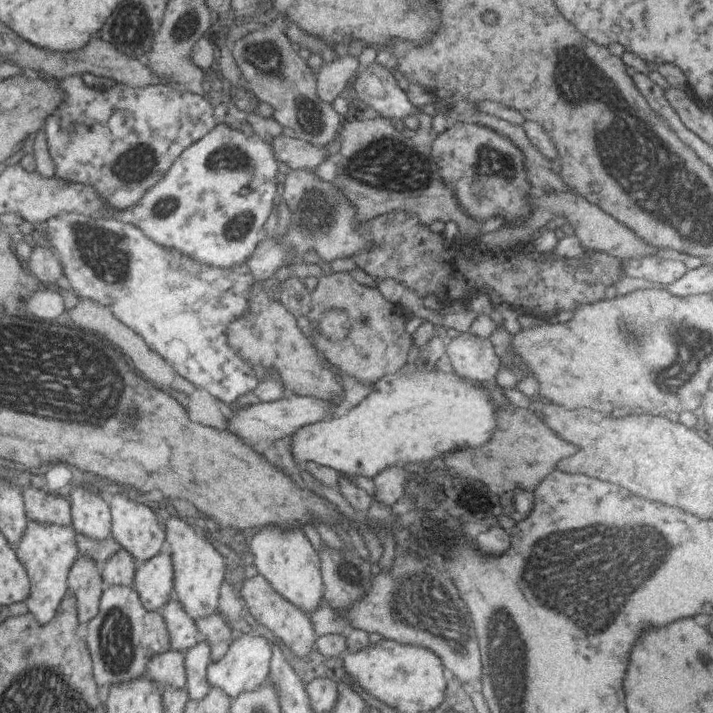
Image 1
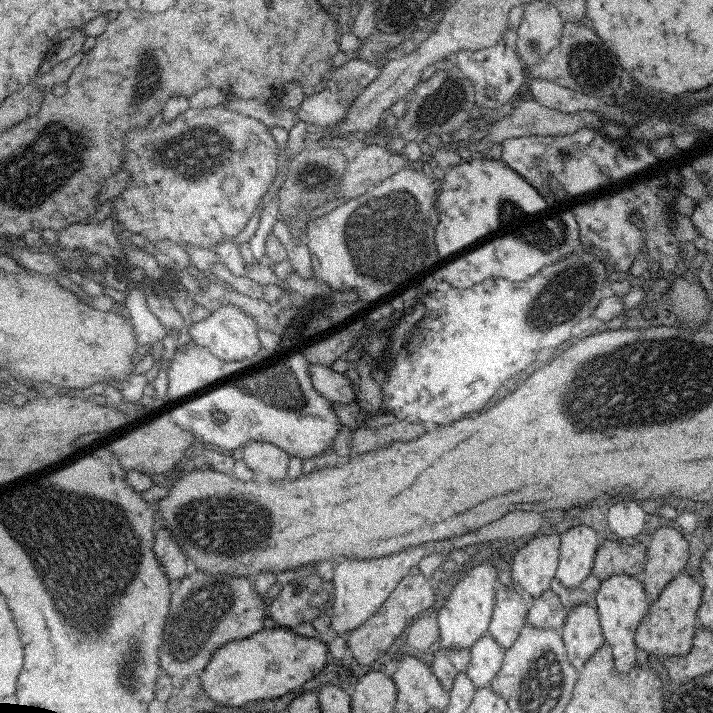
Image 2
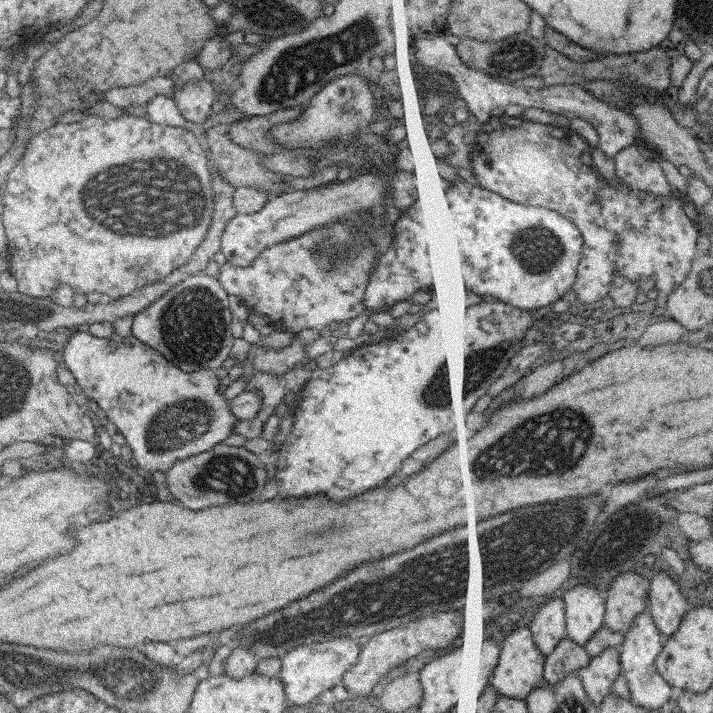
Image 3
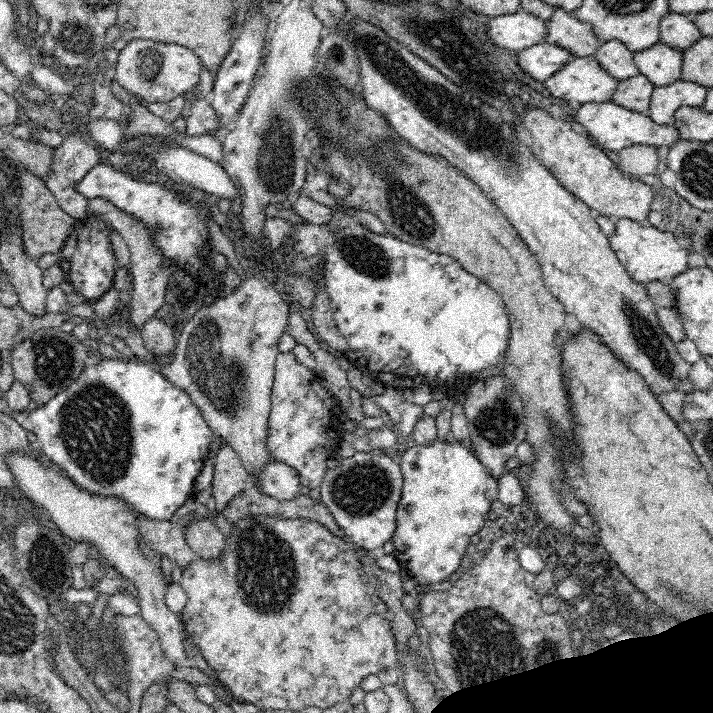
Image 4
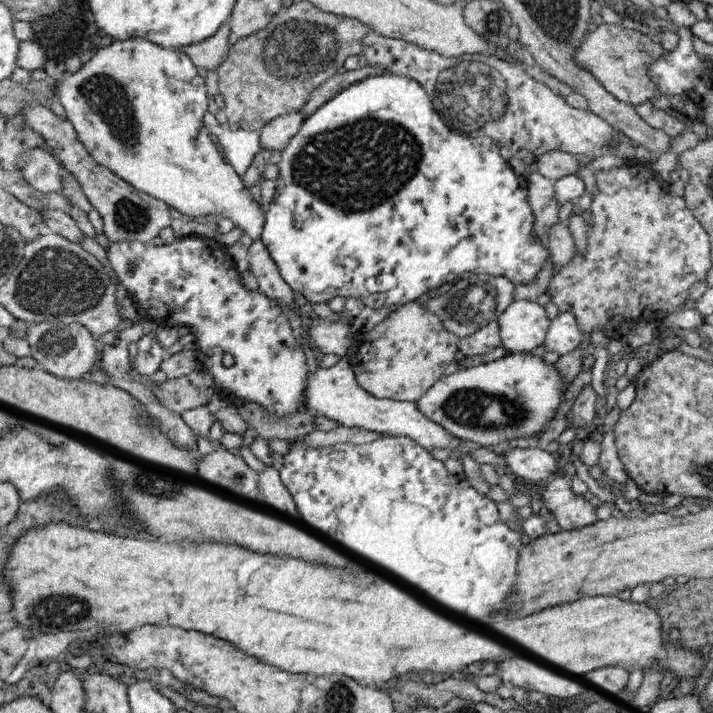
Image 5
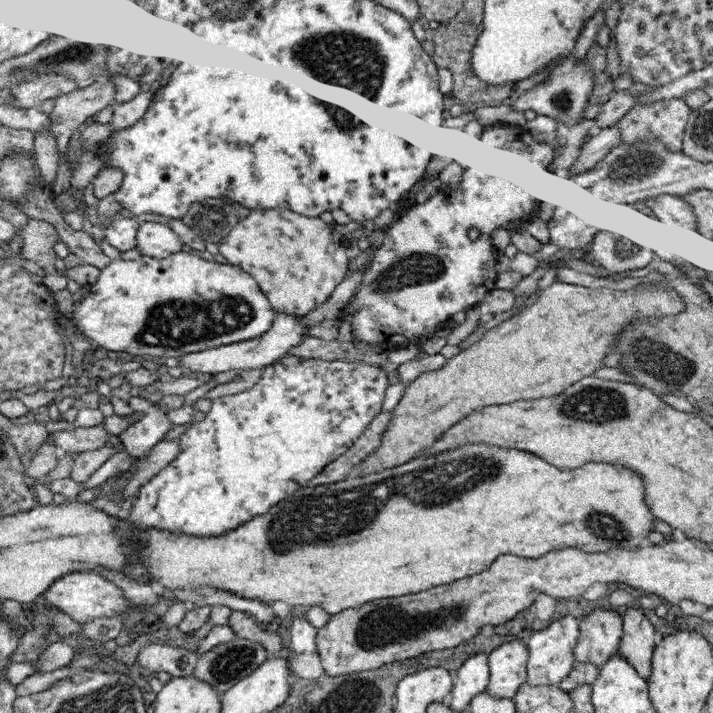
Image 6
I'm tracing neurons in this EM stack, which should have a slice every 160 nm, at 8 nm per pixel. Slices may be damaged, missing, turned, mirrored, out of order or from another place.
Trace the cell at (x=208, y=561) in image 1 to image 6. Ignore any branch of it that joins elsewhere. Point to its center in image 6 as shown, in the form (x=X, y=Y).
(x=418, y=689)

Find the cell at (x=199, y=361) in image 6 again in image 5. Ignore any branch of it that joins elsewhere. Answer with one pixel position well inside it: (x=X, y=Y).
(x=333, y=392)

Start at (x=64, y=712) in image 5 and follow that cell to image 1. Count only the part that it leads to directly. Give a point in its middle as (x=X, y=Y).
(x=3, y=503)

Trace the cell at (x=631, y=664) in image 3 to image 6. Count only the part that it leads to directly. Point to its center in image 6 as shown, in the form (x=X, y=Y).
(x=620, y=698)

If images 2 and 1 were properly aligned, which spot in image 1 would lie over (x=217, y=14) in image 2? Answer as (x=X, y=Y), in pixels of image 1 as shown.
(x=512, y=23)

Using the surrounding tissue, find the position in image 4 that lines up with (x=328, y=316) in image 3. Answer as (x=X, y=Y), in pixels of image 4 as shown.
(x=303, y=364)

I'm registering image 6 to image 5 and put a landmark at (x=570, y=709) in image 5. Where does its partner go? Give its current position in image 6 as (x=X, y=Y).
(x=141, y=646)

